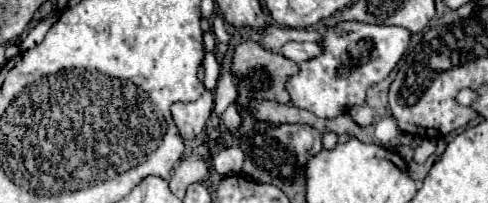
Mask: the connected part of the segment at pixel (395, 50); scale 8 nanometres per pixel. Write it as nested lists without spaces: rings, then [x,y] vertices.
[[[348,21],[328,27],[322,45],[326,53],[300,65],[300,73],[288,81],[288,93],[300,109],[312,111],[318,117],[338,117],[350,107],[362,105],[366,89],[390,75],[410,45],[410,31],[404,27]]]

